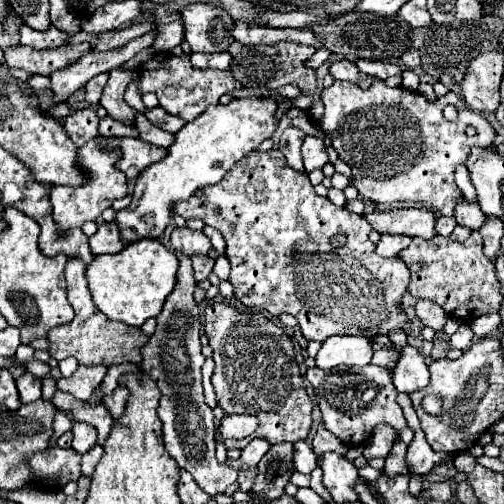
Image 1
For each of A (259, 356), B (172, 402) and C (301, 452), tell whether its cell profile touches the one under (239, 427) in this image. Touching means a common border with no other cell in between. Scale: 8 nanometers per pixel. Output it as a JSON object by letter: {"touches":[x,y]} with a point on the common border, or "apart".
{"A":{"touches":[247,435]},"B":{"touches":[213,436]},"C":"apart"}

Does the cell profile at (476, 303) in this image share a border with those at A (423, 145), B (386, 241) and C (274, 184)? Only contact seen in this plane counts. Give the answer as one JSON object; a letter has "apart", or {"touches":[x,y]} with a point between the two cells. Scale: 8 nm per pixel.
{"A":"apart","B":{"touches":[405,247]},"C":{"touches":[408,269]}}

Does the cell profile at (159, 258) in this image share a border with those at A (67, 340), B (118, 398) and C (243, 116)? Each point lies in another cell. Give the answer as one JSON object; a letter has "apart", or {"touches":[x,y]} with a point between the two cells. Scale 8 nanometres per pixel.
{"A":{"touches":[99,309]},"B":"apart","C":{"touches":[140,239]}}

